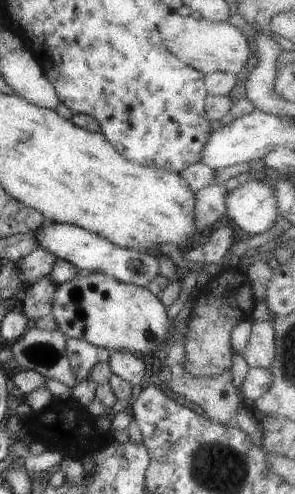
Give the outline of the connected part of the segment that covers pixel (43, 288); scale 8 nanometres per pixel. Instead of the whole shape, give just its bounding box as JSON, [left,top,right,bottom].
[18,277,56,323]

